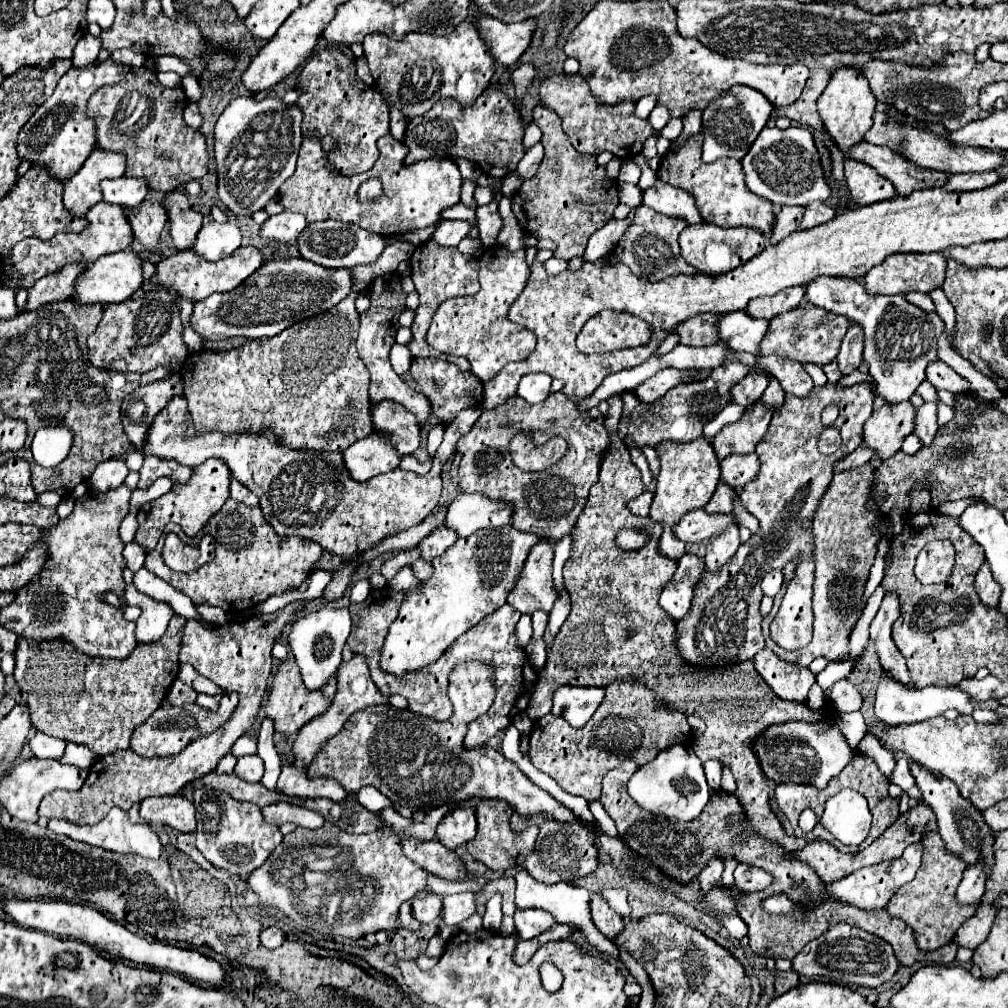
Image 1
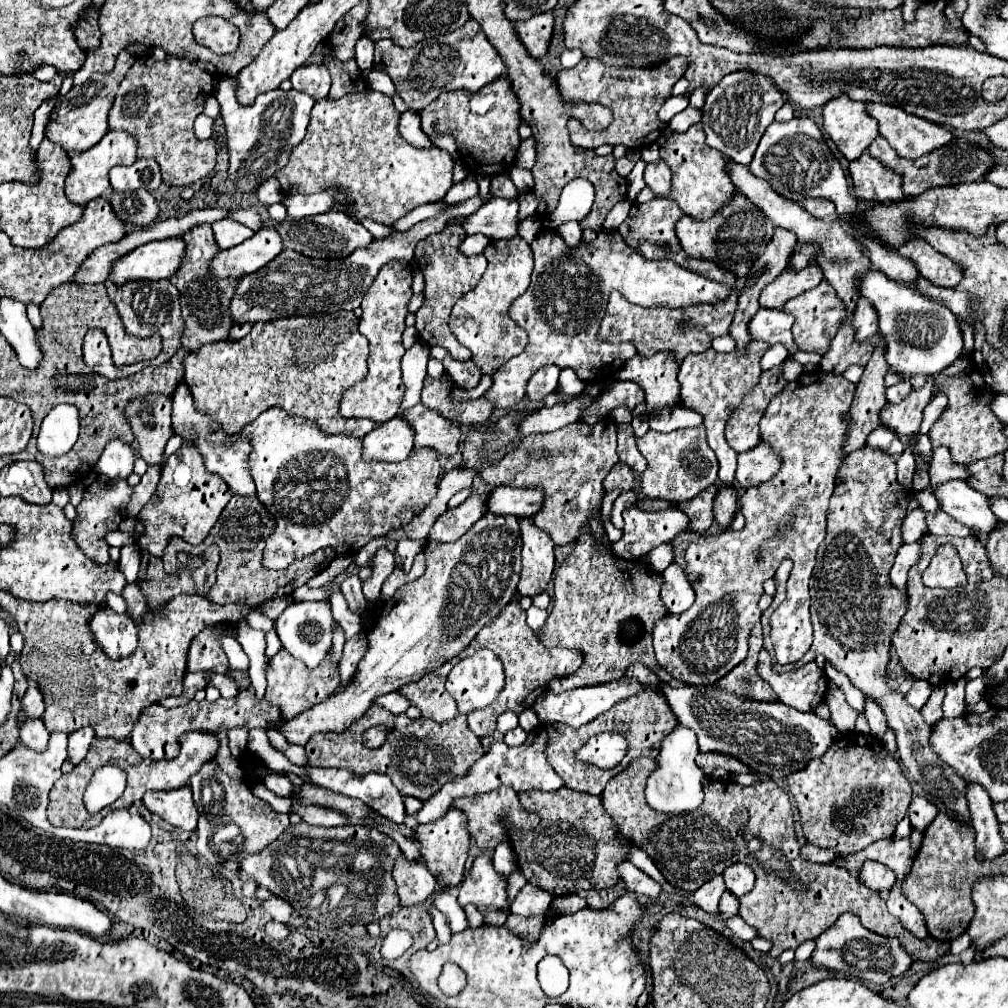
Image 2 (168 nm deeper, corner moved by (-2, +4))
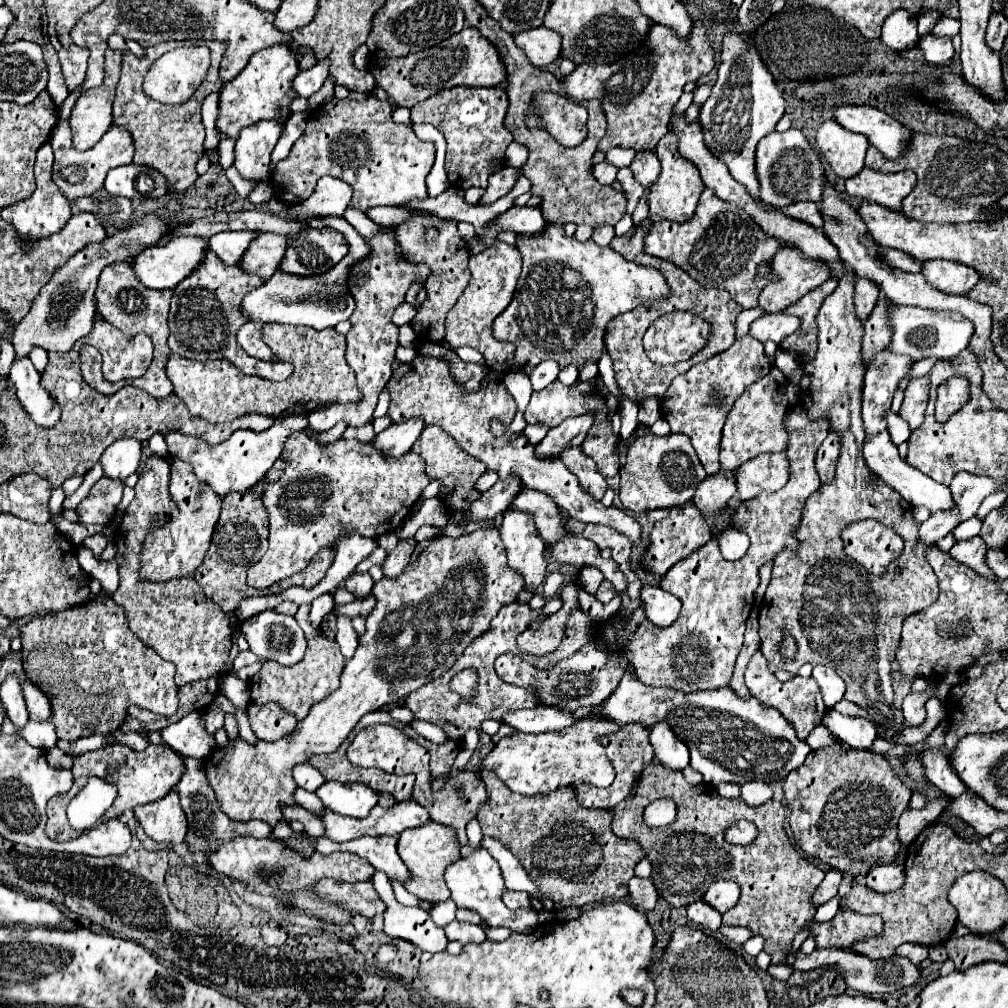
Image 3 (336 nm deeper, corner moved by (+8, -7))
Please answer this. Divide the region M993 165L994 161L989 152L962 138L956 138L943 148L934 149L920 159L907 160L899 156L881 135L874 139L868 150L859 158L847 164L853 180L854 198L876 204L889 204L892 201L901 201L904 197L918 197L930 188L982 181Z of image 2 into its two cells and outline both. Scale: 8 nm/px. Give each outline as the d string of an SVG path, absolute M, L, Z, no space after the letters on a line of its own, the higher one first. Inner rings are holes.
M879 135L871 143L866 153L901 176L902 191L906 198L918 197L921 193L926 192L926 189L930 188L982 181L983 176L994 165L989 152L986 152L977 144L968 143L962 138L956 138L944 145L943 148L934 149L920 159L907 160L899 156L888 144L888 141Z
M866 152L847 166L853 180L853 196L859 201L889 204L904 199L901 176Z

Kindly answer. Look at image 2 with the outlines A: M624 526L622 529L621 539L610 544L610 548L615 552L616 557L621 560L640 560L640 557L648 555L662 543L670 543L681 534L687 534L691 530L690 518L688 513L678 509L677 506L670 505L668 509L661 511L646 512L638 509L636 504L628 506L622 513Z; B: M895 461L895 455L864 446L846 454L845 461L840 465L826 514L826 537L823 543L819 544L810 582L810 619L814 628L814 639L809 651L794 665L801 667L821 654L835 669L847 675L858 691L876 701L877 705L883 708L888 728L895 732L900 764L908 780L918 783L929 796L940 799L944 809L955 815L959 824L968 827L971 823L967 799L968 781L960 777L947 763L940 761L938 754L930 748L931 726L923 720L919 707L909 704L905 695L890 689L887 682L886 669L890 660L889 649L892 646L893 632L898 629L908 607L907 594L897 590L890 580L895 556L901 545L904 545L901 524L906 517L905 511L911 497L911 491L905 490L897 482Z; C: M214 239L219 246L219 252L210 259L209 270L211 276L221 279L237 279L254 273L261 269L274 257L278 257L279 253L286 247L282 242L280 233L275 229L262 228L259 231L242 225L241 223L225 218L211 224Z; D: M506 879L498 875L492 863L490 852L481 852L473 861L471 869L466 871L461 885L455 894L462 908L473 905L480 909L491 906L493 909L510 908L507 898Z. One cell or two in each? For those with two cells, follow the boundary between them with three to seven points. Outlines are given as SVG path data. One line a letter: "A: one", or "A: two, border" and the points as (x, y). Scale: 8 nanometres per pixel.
A: one
B: one
C: two, border (256, 232), (234, 246), (220, 250)
D: one

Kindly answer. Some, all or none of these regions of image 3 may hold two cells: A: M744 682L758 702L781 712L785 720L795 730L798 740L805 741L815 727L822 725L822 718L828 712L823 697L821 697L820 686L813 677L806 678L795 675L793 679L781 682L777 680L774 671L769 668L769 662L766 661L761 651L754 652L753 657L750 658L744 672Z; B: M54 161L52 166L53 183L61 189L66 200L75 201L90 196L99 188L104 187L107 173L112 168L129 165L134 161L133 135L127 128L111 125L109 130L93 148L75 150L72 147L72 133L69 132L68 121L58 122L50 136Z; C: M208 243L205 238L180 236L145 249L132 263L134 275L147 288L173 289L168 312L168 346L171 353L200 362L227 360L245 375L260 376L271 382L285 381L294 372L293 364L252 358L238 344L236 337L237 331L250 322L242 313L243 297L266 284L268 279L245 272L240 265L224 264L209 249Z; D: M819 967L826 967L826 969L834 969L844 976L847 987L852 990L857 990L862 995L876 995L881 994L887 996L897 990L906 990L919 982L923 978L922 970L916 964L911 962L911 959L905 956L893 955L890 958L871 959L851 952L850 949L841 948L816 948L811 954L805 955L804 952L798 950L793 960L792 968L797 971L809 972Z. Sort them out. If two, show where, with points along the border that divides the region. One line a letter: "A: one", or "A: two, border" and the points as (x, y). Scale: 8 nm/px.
A: one
B: one
C: two, border (208, 248), (200, 264), (173, 289)
D: one

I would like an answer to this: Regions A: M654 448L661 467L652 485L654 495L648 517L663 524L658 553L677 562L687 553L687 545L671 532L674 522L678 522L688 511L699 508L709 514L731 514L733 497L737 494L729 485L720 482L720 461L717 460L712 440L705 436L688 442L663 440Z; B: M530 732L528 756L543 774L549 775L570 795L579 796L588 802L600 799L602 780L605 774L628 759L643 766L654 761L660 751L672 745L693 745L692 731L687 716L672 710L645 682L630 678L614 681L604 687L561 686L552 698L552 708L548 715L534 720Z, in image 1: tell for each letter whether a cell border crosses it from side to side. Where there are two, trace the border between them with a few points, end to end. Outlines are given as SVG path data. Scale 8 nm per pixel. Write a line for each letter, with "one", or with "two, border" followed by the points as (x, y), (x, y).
A: two, border (720, 482), (714, 488), (709, 500), (701, 507)
B: two, border (606, 688), (600, 705), (590, 719), (579, 728), (572, 726), (562, 716), (549, 712)

